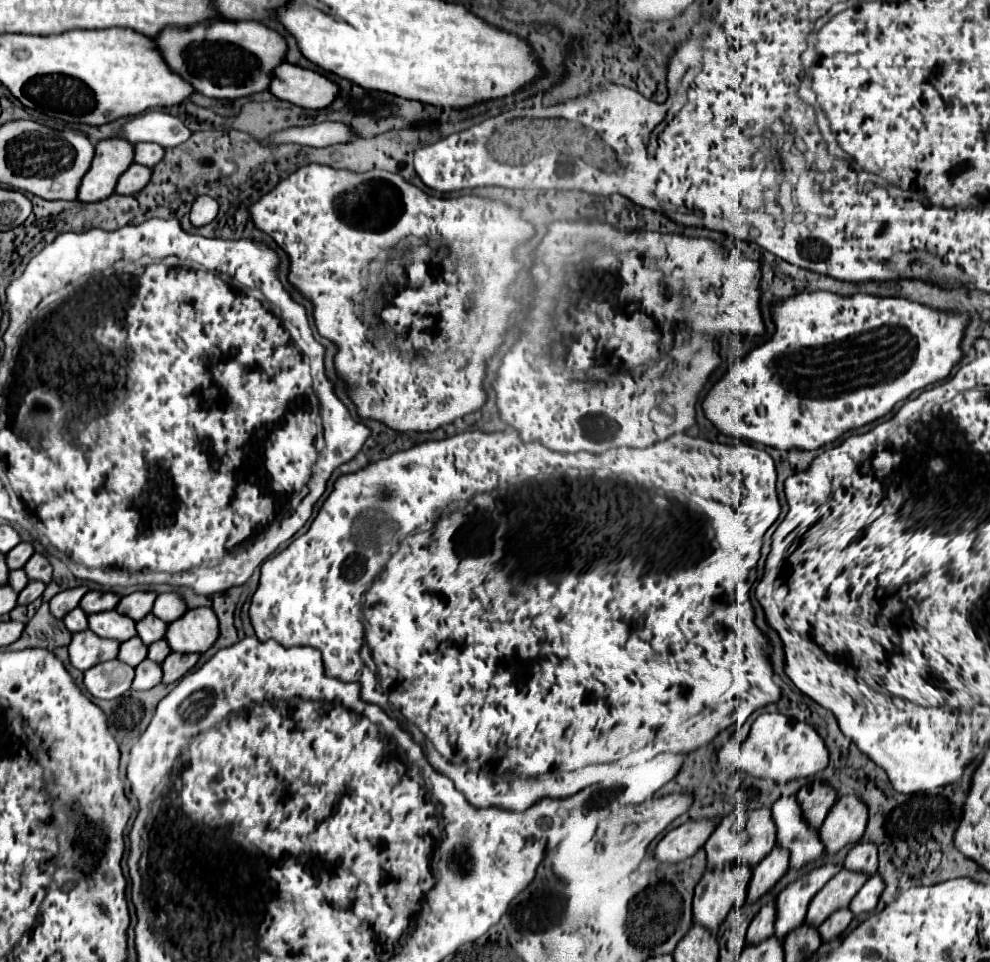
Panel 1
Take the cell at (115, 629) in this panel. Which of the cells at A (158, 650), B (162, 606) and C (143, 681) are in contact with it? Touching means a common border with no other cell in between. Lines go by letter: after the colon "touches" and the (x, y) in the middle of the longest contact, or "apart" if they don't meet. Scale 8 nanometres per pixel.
A: apart
B: apart
C: apart

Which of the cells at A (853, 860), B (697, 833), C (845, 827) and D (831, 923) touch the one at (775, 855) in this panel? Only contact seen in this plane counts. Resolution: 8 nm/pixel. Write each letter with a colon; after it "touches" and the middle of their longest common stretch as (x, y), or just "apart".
A: apart
B: apart
C: apart
D: apart

